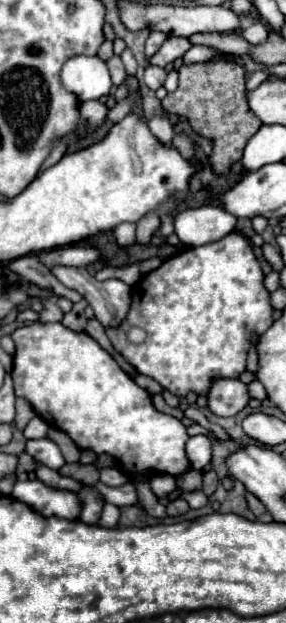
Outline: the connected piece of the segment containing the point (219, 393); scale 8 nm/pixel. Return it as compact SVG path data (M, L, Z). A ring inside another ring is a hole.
M217 379L209 387L207 407L219 417L237 415L247 403L247 387L239 379Z

